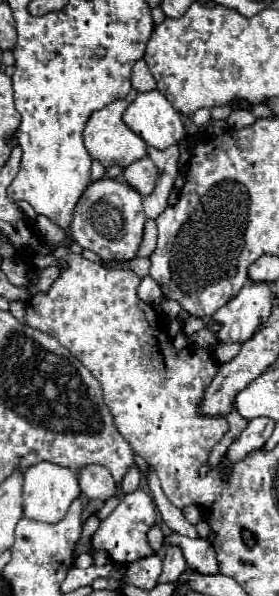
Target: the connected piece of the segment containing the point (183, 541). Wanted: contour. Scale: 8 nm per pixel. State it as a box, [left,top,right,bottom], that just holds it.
[164,532,218,574]

